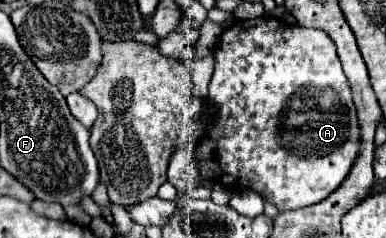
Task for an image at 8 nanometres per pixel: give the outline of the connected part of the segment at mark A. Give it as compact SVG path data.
M260 16L254 20L236 20L230 28L226 28L222 32L220 42L214 50L214 58L216 58L214 74L212 74L212 80L208 84L208 96L206 96L206 100L214 106L212 126L210 126L208 134L200 140L200 144L194 148L194 158L198 160L198 172L204 178L210 178L210 180L222 184L230 192L238 192L242 188L254 190L264 200L272 202L278 210L304 208L304 206L310 206L310 204L324 200L330 192L334 192L340 186L340 182L348 176L348 172L354 164L354 158L358 154L358 144L360 144L360 130L358 130L356 108L354 108L352 94L350 94L350 84L348 84L346 74L342 72L342 64L338 60L336 46L330 40L330 36L318 28L294 26L294 24L288 24L288 22L274 18L274 16Z

